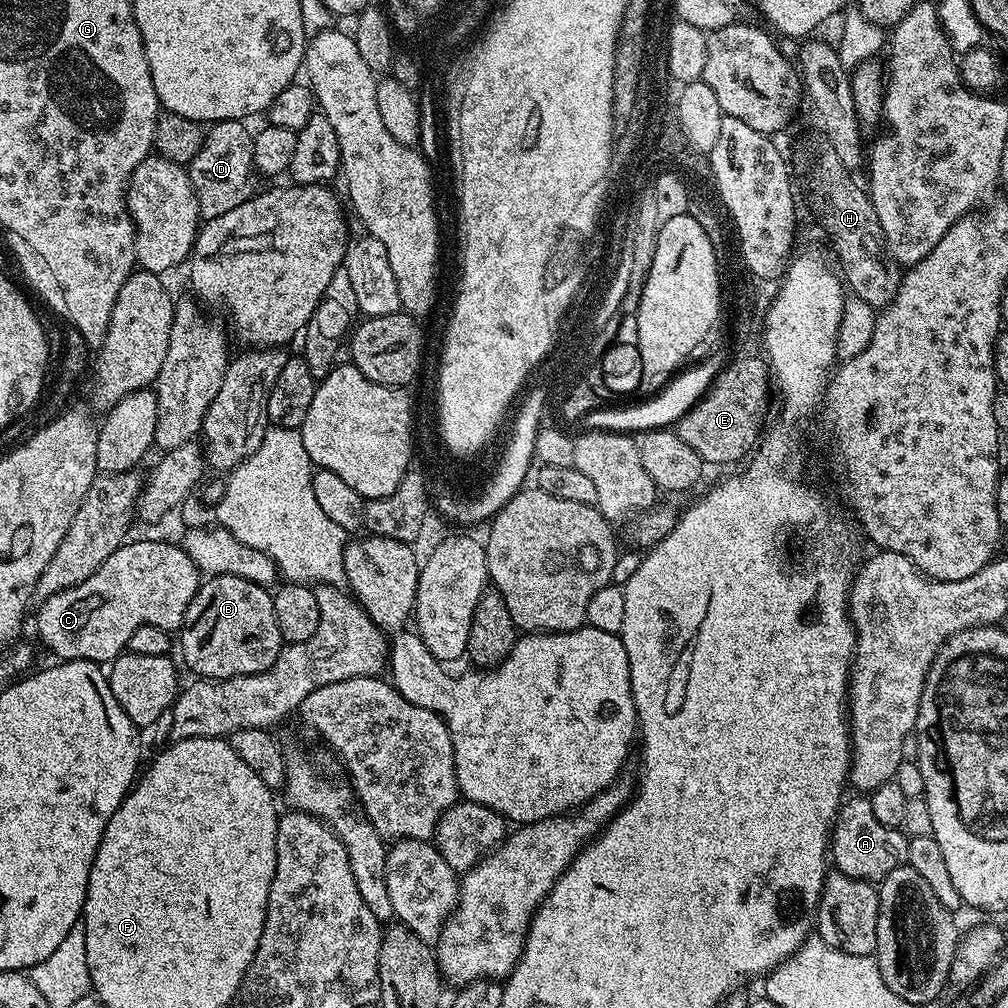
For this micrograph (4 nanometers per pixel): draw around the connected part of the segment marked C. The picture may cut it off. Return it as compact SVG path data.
M134 540L114 550L86 582L62 590L39 605L36 632L57 661L111 662L127 649L130 634L138 626L149 624L175 633L184 623L186 610L202 583L200 569L179 543Z

